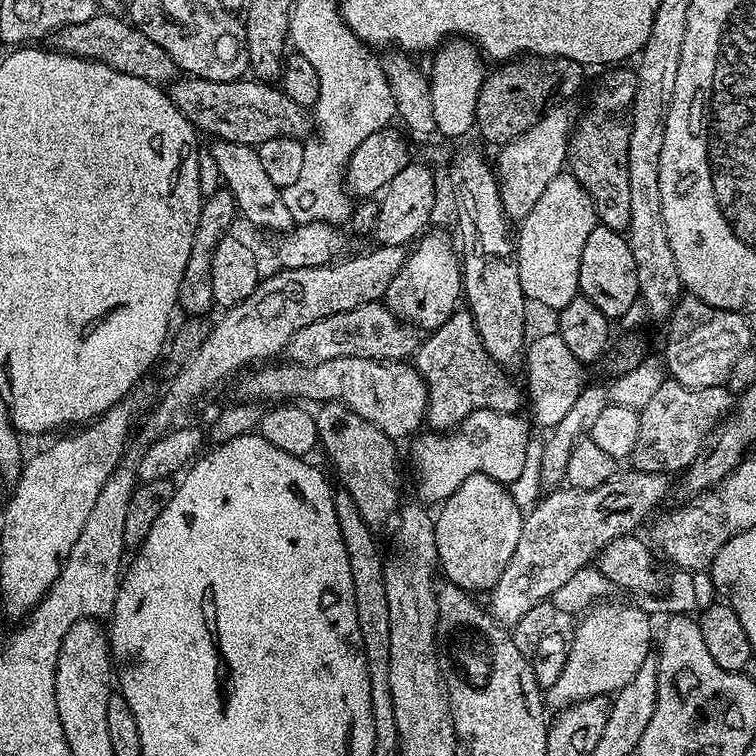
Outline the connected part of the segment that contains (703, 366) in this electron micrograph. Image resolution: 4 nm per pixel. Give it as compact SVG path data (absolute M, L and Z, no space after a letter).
M691 294L681 295L671 316L667 317L667 324L662 364L671 379L687 388L724 384L730 370L734 370L734 362L753 347L754 334L741 313L715 308Z

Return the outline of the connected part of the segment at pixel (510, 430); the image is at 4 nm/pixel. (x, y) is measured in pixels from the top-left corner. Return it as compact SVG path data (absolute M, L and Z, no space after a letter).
M492 410L475 411L447 433L448 440L448 488L414 488L417 499L428 506L448 500L472 474L482 473L506 486L523 479L530 443L530 428L524 415Z

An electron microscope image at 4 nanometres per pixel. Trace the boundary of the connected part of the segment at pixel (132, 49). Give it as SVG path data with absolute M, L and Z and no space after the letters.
M97 14L86 18L86 22L71 24L69 28L61 28L51 37L51 47L57 52L64 52L67 56L96 60L122 74L142 78L157 86L167 86L177 79L178 69L174 58L170 58L170 54L166 54L166 50L162 50L158 42L150 42L150 38L146 38L146 34L142 34L135 24L127 19L119 20L118 17L112 15L116 14Z

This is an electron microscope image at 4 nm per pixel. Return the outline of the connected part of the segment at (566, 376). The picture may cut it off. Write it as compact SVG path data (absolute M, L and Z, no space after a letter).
M558 332L542 334L527 343L524 353L524 369L526 368L526 398L530 400L530 410L534 413L534 420L540 426L551 428L565 418L567 411L574 406L578 394L584 387L582 381L583 365L574 358L574 354L567 349Z

